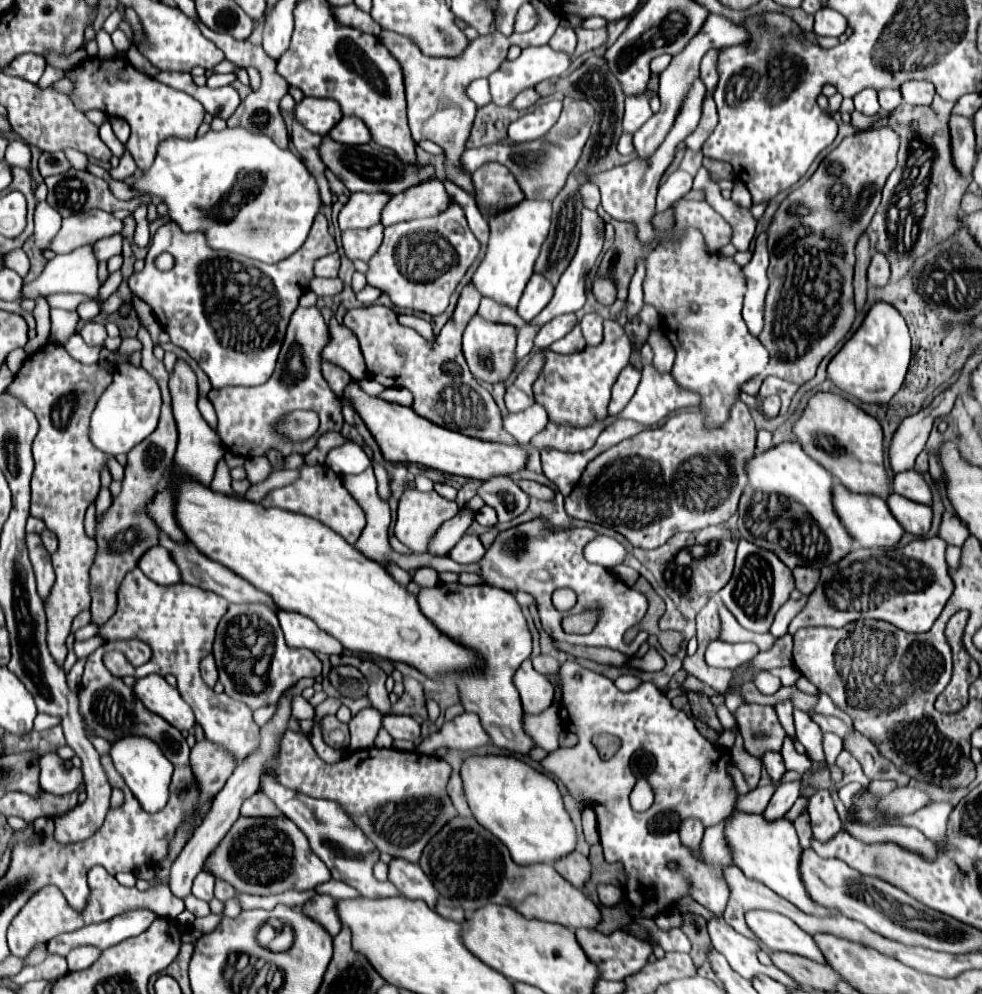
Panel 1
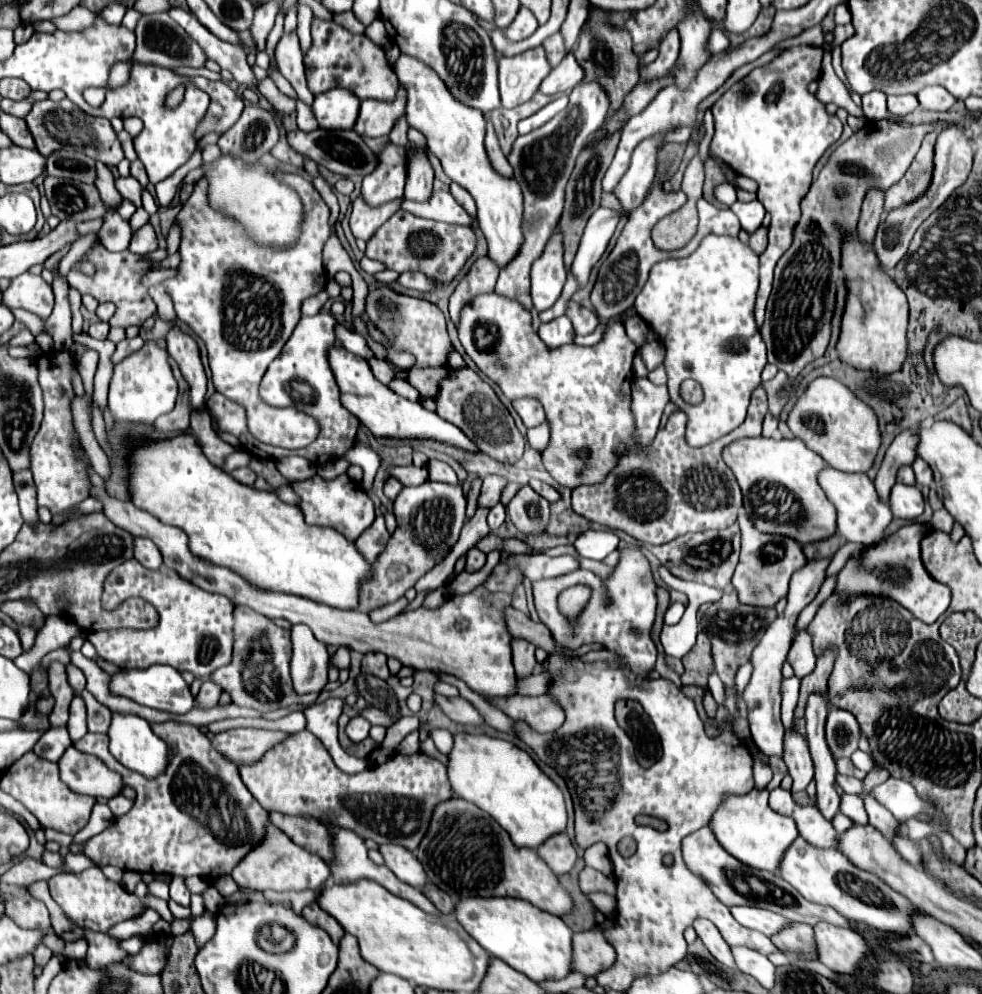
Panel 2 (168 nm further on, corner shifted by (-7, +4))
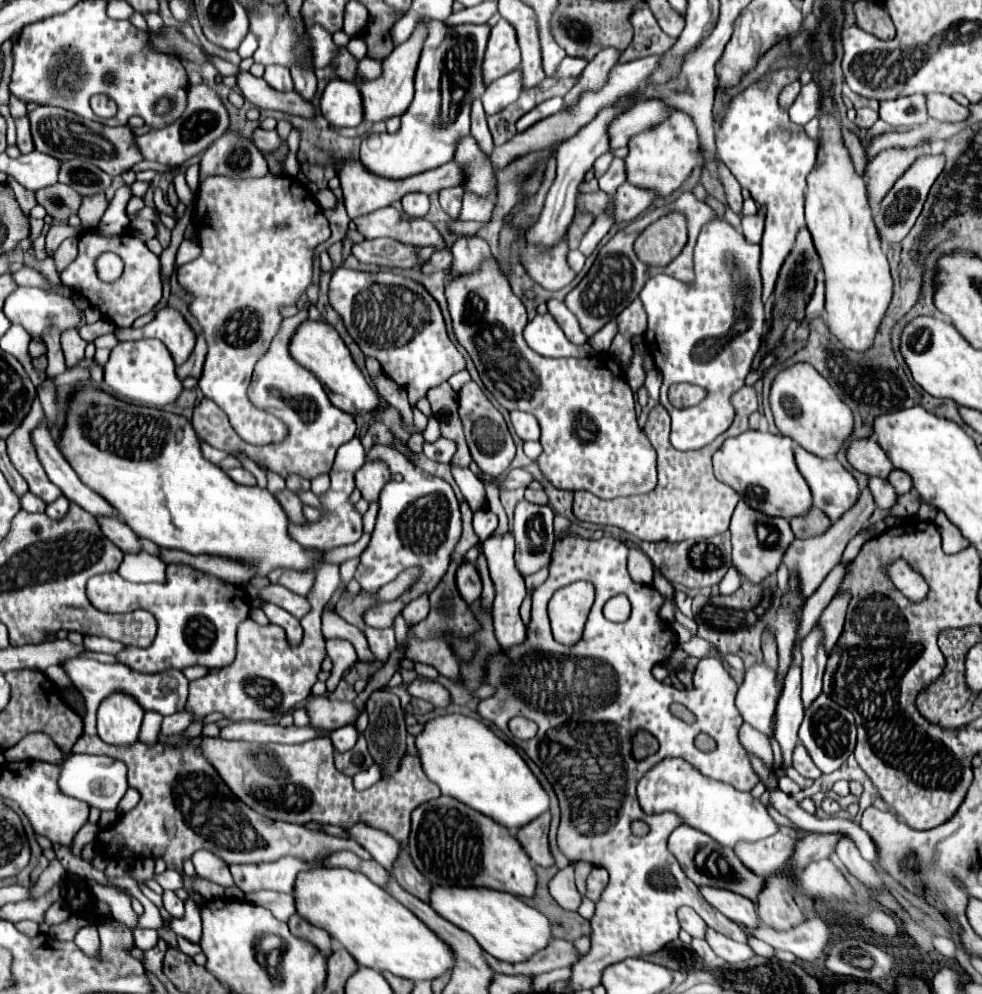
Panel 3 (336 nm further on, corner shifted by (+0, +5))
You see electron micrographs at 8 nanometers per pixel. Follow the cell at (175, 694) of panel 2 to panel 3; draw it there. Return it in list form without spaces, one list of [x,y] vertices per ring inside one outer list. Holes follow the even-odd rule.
[[[72,658],[64,662],[62,668],[68,674],[70,682],[74,682],[74,686],[84,694],[88,714],[92,714],[92,718],[96,714],[98,704],[112,692],[132,694],[142,704],[144,710],[156,710],[162,716],[170,716],[184,710],[188,698],[188,678],[180,670],[166,670],[160,674],[140,674],[124,664],[102,664],[90,658]]]

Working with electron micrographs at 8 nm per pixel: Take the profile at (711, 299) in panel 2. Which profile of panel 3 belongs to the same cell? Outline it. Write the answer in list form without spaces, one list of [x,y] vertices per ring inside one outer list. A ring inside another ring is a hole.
[[[716,218],[702,226],[694,248],[694,284],[686,286],[666,274],[652,276],[642,292],[640,300],[648,314],[648,330],[644,332],[644,346],[652,352],[656,368],[662,372],[664,382],[660,388],[660,404],[672,418],[672,446],[678,450],[696,450],[710,444],[716,436],[728,430],[734,420],[734,408],[730,396],[744,386],[744,378],[750,372],[752,358],[760,348],[760,336],[764,330],[764,304],[762,304],[762,278],[760,278],[760,244],[752,244],[740,230],[730,226],[724,218]],[[678,382],[696,384],[708,390],[708,396],[690,408],[674,408],[668,402],[668,388]]]

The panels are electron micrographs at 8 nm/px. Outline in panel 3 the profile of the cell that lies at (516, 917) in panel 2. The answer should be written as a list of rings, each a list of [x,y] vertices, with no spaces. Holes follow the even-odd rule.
[[[434,886],[430,890],[428,904],[442,918],[448,918],[448,922],[472,934],[474,940],[482,946],[482,950],[506,962],[522,962],[524,958],[536,954],[536,950],[542,950],[542,946],[548,946],[550,942],[548,918],[508,892],[498,892],[482,886]]]

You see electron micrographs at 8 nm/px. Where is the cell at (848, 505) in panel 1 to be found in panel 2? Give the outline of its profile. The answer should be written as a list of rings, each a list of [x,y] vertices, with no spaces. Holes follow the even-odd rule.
[[[825,467],[819,473],[819,483],[821,483],[823,491],[827,493],[829,501],[837,509],[837,531],[839,531],[841,539],[871,547],[885,537],[885,529],[891,525],[893,513],[891,513],[889,503],[879,499],[877,489],[867,475],[843,473],[843,471],[837,471],[833,467]]]

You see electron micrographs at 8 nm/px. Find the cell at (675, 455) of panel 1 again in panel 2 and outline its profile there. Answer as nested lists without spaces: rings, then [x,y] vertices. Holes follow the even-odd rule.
[[[757,387],[753,391],[753,399],[749,405],[747,419],[743,425],[739,425],[731,435],[725,435],[723,439],[717,439],[705,447],[691,447],[685,441],[685,413],[675,411],[669,417],[669,423],[659,429],[655,441],[649,447],[629,447],[625,451],[617,465],[607,473],[607,477],[595,485],[579,485],[573,489],[573,511],[583,515],[589,521],[601,523],[609,529],[625,531],[627,535],[635,537],[641,543],[649,545],[663,545],[679,535],[705,531],[705,529],[727,529],[737,521],[737,515],[743,507],[743,495],[739,489],[739,483],[733,475],[733,471],[727,467],[727,463],[721,457],[723,447],[729,443],[743,439],[743,437],[759,437],[761,435],[761,423],[767,413],[767,395],[763,387]]]

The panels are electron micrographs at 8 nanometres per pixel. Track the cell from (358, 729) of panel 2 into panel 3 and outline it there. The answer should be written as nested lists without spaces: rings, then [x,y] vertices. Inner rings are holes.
[[[342,726],[330,734],[330,740],[332,740],[336,752],[348,752],[354,748],[354,744],[358,740],[358,732],[354,726]]]

